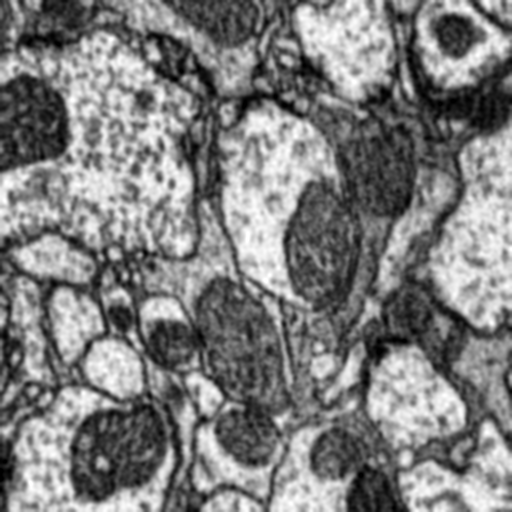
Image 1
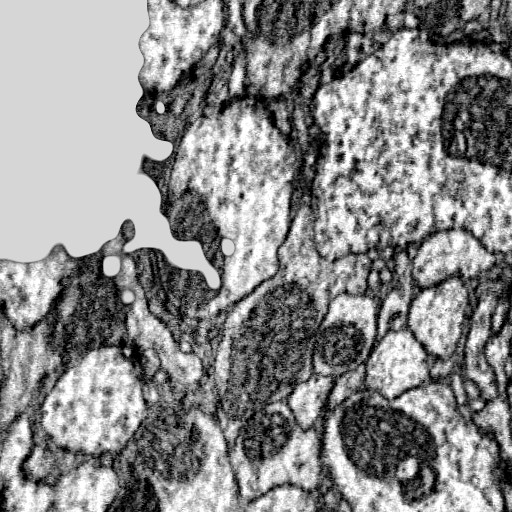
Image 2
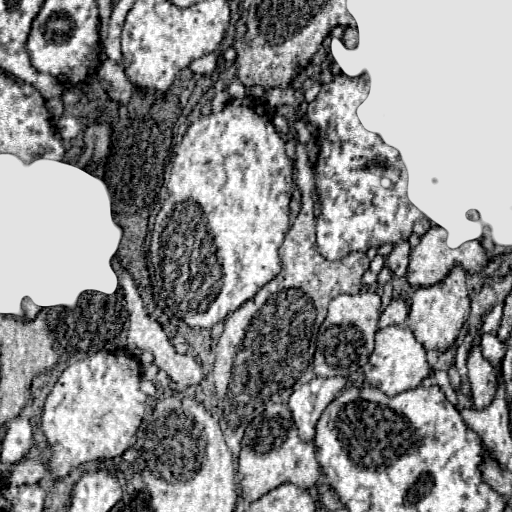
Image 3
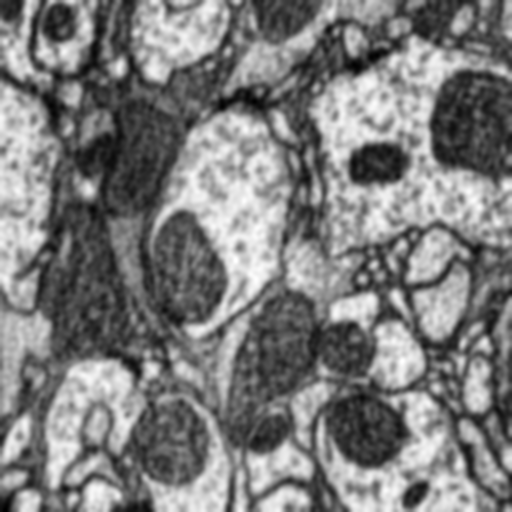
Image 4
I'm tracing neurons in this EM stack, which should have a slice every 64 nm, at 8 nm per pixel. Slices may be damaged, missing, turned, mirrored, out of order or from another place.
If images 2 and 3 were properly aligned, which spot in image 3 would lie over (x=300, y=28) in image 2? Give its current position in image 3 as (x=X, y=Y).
(x=300, y=28)

